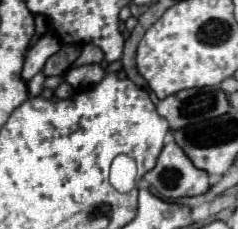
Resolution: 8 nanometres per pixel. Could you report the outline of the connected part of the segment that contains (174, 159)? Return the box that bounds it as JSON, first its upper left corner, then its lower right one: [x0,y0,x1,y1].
[145,143,209,199]

